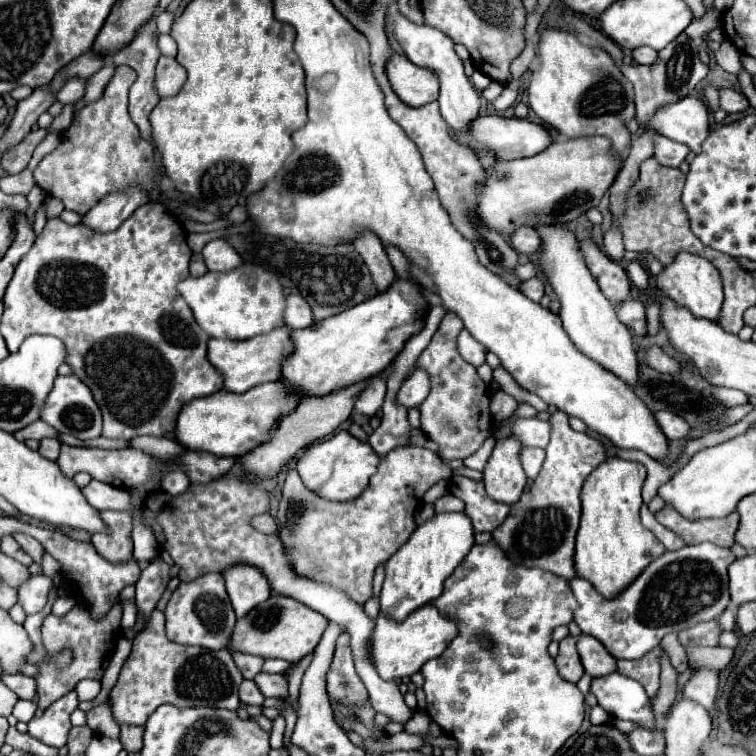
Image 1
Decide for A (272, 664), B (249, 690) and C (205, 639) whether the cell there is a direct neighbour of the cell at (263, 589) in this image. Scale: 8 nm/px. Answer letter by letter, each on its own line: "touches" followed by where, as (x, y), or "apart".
A: apart
B: apart
C: touches (228, 597)

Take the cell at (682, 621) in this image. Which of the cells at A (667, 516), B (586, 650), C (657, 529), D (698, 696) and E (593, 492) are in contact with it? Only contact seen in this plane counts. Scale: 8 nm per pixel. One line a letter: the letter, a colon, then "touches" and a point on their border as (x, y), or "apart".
A: touches (710, 542)
B: touches (601, 643)
C: touches (676, 549)
D: apart
E: touches (625, 588)

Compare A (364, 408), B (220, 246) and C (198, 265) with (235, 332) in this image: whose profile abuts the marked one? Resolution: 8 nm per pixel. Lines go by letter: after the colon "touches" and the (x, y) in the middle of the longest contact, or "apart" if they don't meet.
A: apart
B: touches (225, 272)
C: touches (198, 276)

